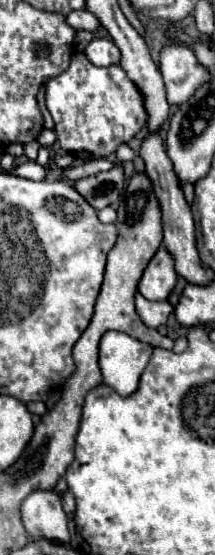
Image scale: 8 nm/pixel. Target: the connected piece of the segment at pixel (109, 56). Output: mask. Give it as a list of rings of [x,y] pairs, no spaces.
[[[93,38],[85,48],[85,56],[95,66],[111,66],[111,64],[117,64],[121,58],[119,48],[107,38]]]

